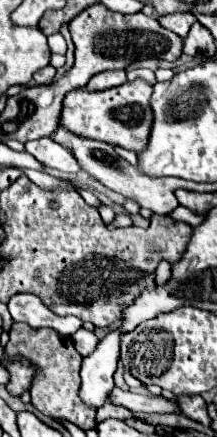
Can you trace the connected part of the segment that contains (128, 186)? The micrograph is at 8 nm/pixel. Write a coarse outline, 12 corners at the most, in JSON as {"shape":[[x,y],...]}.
{"shape":[[71,135],[53,139],[69,149],[93,179],[167,215],[179,203],[175,189],[193,181],[149,177],[113,147]]}

